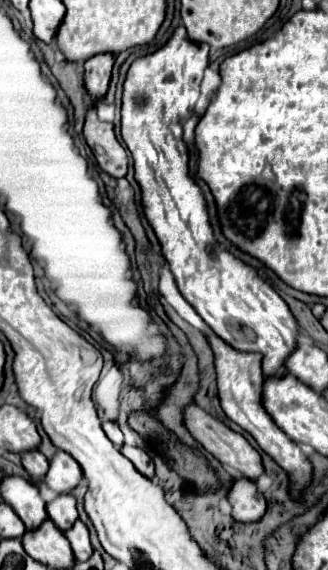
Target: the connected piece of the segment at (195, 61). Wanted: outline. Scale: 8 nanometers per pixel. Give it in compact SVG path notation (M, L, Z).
M178 26L160 50L138 58L124 82L122 140L132 154L134 178L142 190L142 212L154 228L180 294L230 346L264 354L262 370L266 376L274 376L278 370L284 374L284 362L298 340L296 318L288 304L250 264L220 250L212 232L206 198L188 170L182 118L194 112L206 64L208 46L188 40L184 26Z

